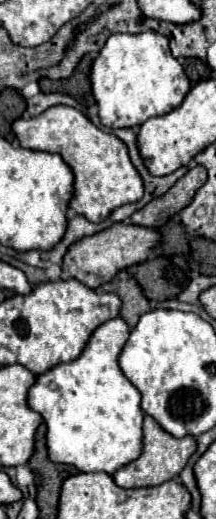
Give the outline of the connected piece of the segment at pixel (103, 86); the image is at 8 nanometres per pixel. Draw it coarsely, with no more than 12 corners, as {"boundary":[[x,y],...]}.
{"boundary":[[114,33],[90,69],[98,117],[136,127],[190,89],[166,37]]}

